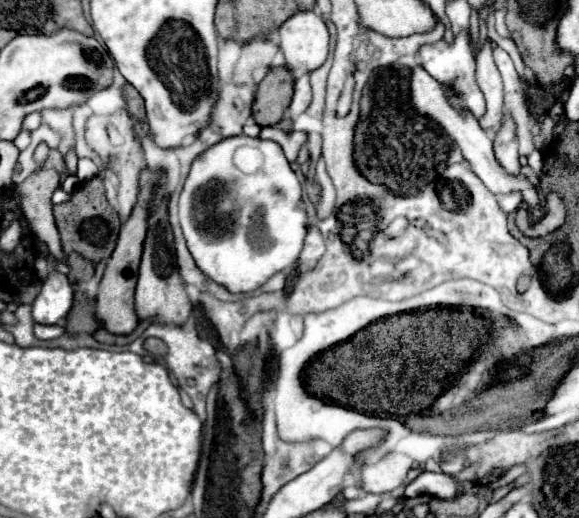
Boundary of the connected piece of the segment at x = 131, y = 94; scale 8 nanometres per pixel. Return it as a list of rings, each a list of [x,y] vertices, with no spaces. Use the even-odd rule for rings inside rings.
[[[126,83],[124,85],[124,97],[126,97],[126,107],[128,107],[128,111],[130,111],[130,115],[138,121],[138,123],[142,123],[142,121],[146,121],[146,111],[144,111],[144,99],[140,97],[140,93],[130,85],[130,83]]]

